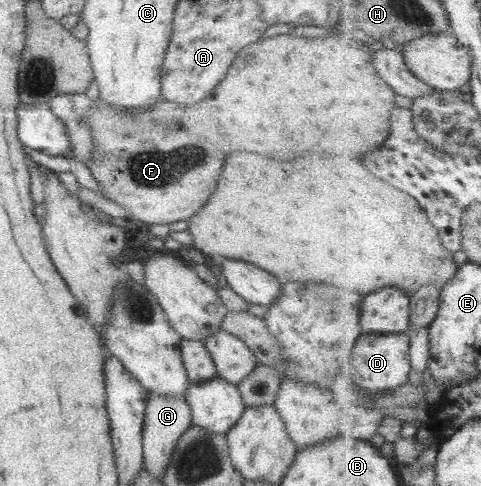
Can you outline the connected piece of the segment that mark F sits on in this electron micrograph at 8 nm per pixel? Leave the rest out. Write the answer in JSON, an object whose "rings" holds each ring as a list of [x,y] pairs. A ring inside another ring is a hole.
{"rings":[[[281,34],[281,36],[273,36],[271,38],[260,38],[256,42],[243,47],[236,58],[233,60],[233,66],[229,66],[225,78],[217,84],[217,88],[213,90],[205,100],[201,100],[201,104],[193,104],[193,106],[183,106],[183,104],[171,104],[159,99],[153,106],[149,106],[143,112],[115,112],[115,108],[111,104],[99,101],[92,102],[89,108],[89,114],[83,118],[87,123],[89,131],[91,131],[91,143],[93,143],[93,150],[91,150],[91,158],[85,163],[91,175],[100,187],[100,194],[104,198],[112,200],[125,210],[127,216],[131,219],[144,222],[145,224],[171,224],[185,220],[193,216],[205,202],[207,198],[213,194],[217,176],[221,174],[223,168],[223,160],[229,152],[233,150],[243,150],[243,152],[257,152],[257,154],[273,154],[279,158],[297,158],[297,156],[305,156],[309,154],[321,154],[321,152],[329,152],[329,154],[343,154],[343,156],[353,156],[357,160],[361,160],[365,154],[381,148],[392,132],[392,114],[393,110],[397,108],[395,100],[397,100],[396,93],[389,83],[385,82],[376,70],[374,65],[374,56],[371,48],[363,46],[360,42],[357,43],[355,38],[323,38],[322,35],[318,38],[299,38],[299,36],[291,36],[290,34]],[[181,148],[195,148],[195,160],[191,160],[191,156],[187,156],[187,150],[183,150],[185,154],[179,154]]]}

